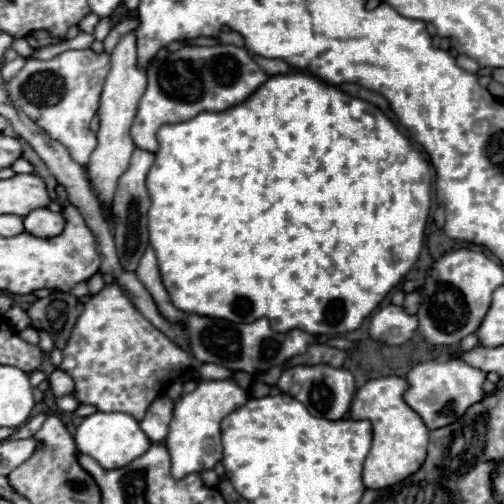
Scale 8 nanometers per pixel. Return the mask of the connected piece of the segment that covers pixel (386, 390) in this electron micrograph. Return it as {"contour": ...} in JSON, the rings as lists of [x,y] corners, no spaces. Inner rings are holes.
{"contour":[[[384,376],[366,382],[354,396],[350,418],[370,420],[374,426],[374,440],[370,454],[364,462],[364,486],[366,488],[386,488],[402,482],[410,474],[418,472],[426,458],[428,448],[428,428],[422,418],[404,402],[408,382],[400,376]]]}

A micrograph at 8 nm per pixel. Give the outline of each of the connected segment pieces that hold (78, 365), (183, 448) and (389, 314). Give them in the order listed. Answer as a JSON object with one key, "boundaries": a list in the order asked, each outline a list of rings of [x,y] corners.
{"boundaries":[[[[118,284],[104,286],[96,296],[86,302],[84,312],[78,316],[74,332],[64,348],[64,360],[60,364],[60,370],[74,378],[74,398],[80,404],[92,404],[100,412],[126,412],[138,422],[146,414],[146,408],[152,404],[152,400],[166,388],[166,384],[170,382],[170,374],[172,380],[176,380],[188,368],[192,368],[192,356],[178,344],[174,344],[156,326],[152,326],[124,296]]],[[[200,380],[194,392],[180,396],[170,422],[170,432],[166,436],[166,448],[172,458],[172,476],[182,478],[190,472],[210,470],[222,460],[220,422],[224,416],[246,404],[248,398],[248,390],[240,388],[232,380]]],[[[386,304],[380,310],[376,310],[370,318],[370,338],[384,342],[384,344],[402,344],[418,328],[416,316],[406,314],[400,306]]]]}

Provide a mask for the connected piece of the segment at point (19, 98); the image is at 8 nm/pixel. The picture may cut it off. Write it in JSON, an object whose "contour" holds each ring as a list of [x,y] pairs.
{"contour":[[[66,50],[52,60],[28,58],[24,68],[4,84],[10,102],[34,120],[50,138],[68,148],[74,162],[86,166],[96,148],[96,134],[90,132],[90,122],[98,112],[104,80],[110,72],[110,56],[94,54],[92,50]]]}

